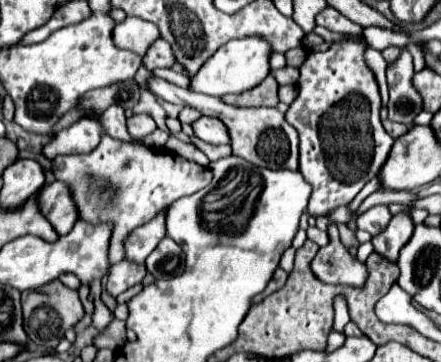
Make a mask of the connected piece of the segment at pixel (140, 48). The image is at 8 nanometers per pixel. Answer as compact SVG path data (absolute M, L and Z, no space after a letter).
M128 16L124 22L120 22L114 30L114 40L120 48L130 50L141 57L144 57L149 46L150 40L156 40L158 28L152 22L146 22L136 16Z

